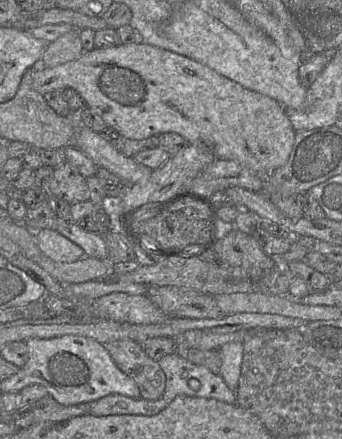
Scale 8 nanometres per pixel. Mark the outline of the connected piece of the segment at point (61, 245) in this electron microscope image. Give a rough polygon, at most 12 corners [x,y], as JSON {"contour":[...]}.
{"contour":[[55,230],[35,234],[40,251],[55,262],[87,256],[79,245]]}

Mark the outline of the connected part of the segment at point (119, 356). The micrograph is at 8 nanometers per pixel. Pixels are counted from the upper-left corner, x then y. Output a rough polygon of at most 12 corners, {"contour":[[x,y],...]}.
{"contour":[[140,344],[102,345],[138,386],[141,398],[163,395],[164,371]]}

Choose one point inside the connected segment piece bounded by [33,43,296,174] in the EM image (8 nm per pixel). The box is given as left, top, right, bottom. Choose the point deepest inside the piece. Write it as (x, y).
(140, 90)

